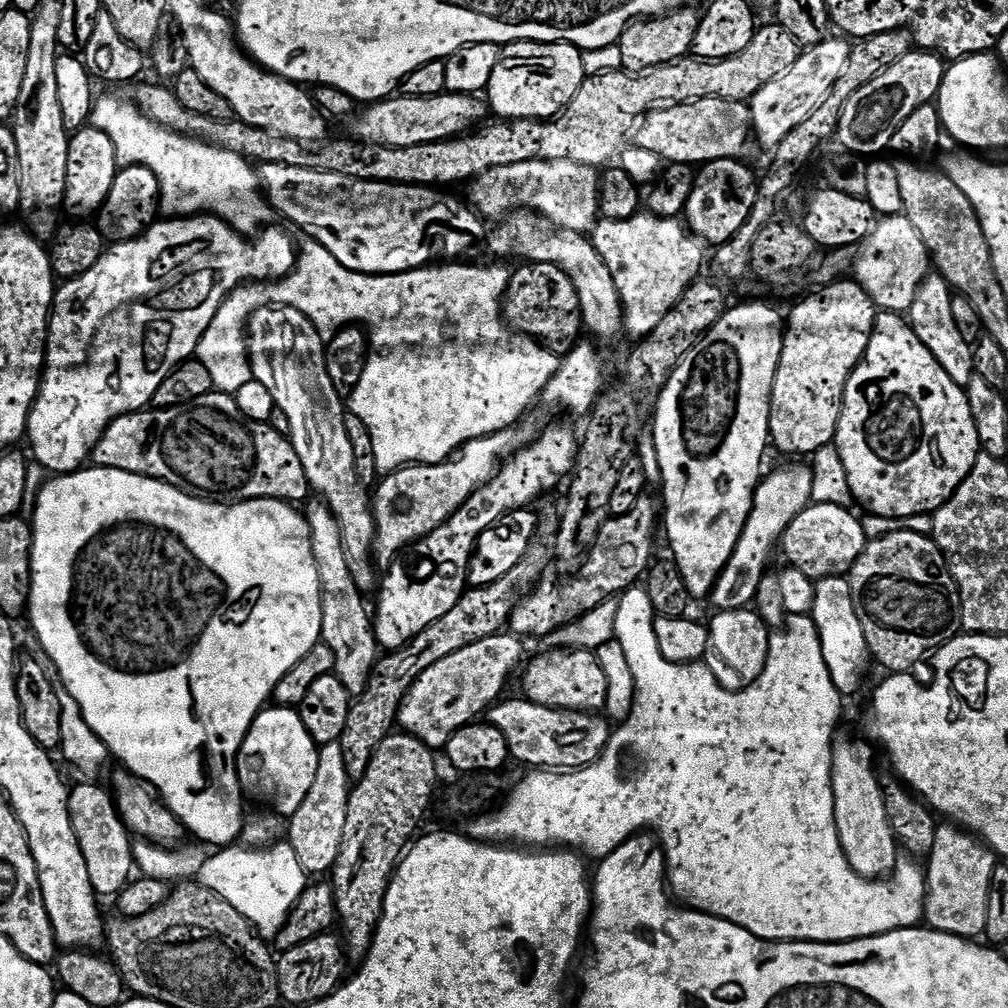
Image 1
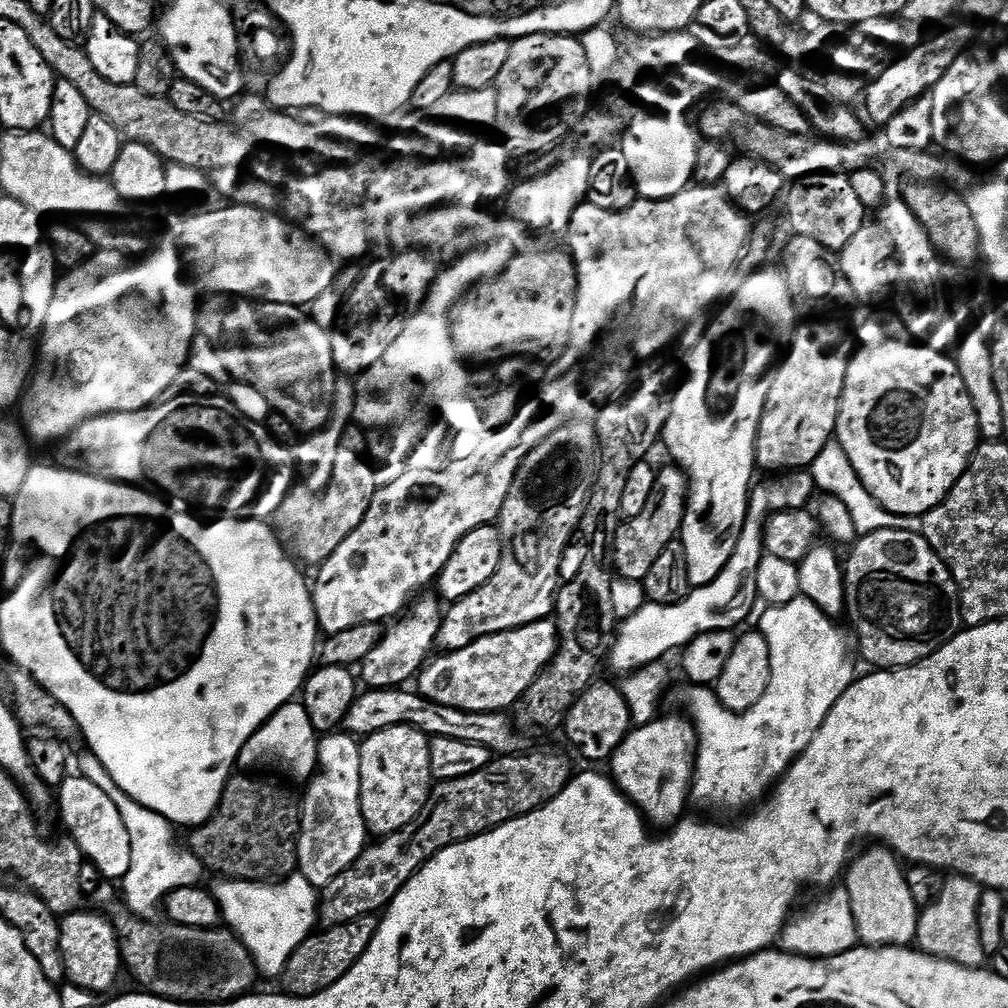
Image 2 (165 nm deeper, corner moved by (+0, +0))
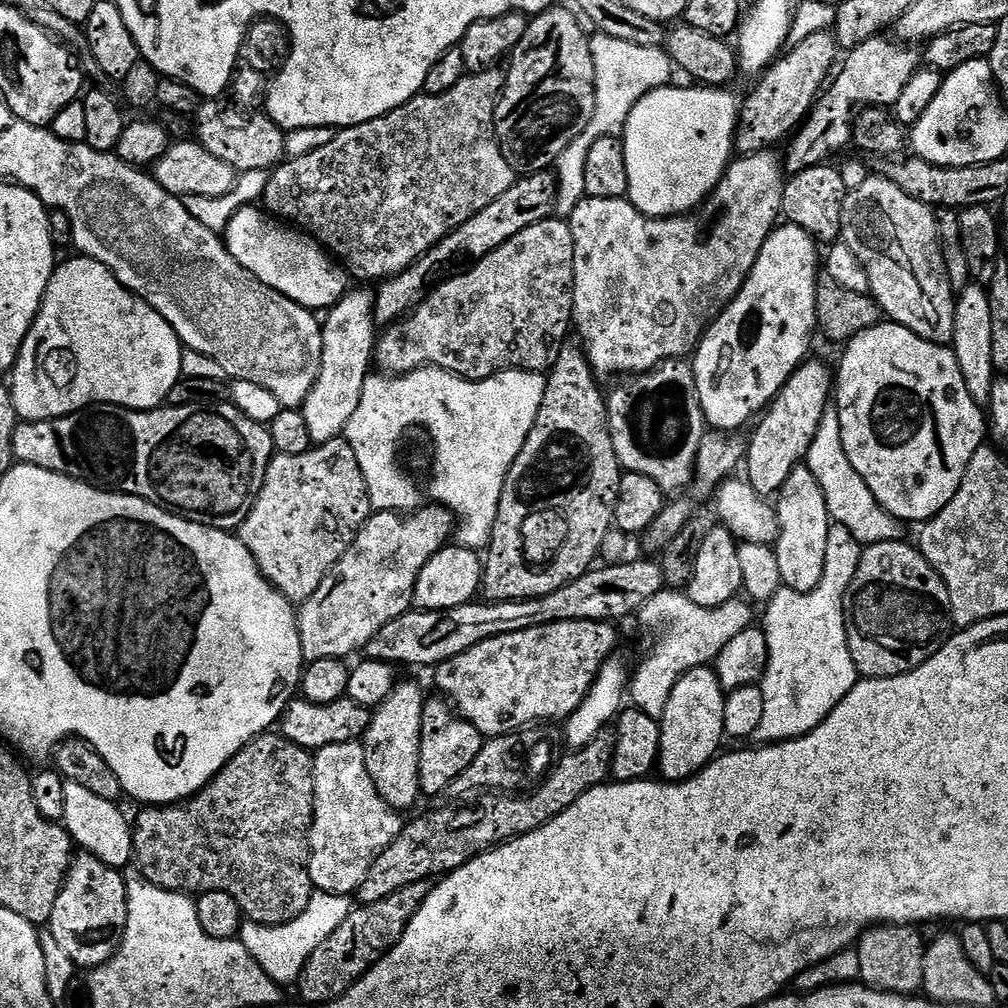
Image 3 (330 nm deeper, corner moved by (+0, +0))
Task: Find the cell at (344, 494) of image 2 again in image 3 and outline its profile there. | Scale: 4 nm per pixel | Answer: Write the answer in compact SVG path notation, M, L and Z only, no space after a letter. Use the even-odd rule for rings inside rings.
M341 438L315 445L304 454L273 455L254 510L250 510L246 522L240 524L238 535L246 550L254 554L254 562L258 562L264 577L287 600L303 602L310 599L318 586L322 586L326 574L330 574L342 554L346 554L373 511L366 478L362 474L362 466L358 466L354 446L350 446L348 439Z

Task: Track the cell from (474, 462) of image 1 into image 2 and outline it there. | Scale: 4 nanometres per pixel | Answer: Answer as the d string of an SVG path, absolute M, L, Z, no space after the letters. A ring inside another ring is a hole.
M693 183L691 186L682 189L678 194L674 194L665 200L645 200L640 198L637 199L635 204L621 212L598 210L598 206L587 202L580 204L578 210L574 210L570 222L566 225L566 232L568 232L568 245L566 245L566 248L572 257L572 261L576 263L576 281L578 282L576 301L574 302L574 326L570 326L570 342L564 347L563 352L559 353L551 361L551 364L553 363L552 369L549 370L548 377L545 378L544 385L540 388L540 393L533 400L525 399L517 407L515 415L503 427L481 435L484 437L481 438L480 445L473 452L466 453L461 460L456 460L453 464L445 463L434 472L413 470L402 474L402 478L398 478L394 482L377 487L374 502L370 502L370 510L366 510L366 518L362 518L358 530L354 530L354 534L350 534L350 538L346 538L346 542L342 542L342 546L338 546L338 550L334 550L334 554L330 554L330 558L325 564L319 565L317 572L320 573L316 576L316 584L314 580L312 601L316 611L316 623L320 625L321 633L325 637L329 637L334 634L342 634L342 630L350 630L359 624L380 624L385 622L384 620L389 619L388 621L391 621L393 618L399 617L409 607L413 597L423 593L427 589L424 587L431 580L433 583L439 577L441 570L444 569L446 562L450 558L450 554L458 546L458 542L462 538L466 538L466 534L470 534L470 530L481 528L484 524L499 521L500 507L506 502L506 494L510 494L510 486L518 474L520 463L528 457L530 450L534 450L534 446L546 442L546 438L550 438L550 434L554 434L554 430L558 430L570 423L571 420L577 419L583 413L580 411L583 410L584 403L600 406L611 401L617 394L623 393L637 365L659 357L663 353L660 351L671 340L673 343L679 337L684 325L701 319L705 315L703 312L723 294L724 287L727 286L728 279L732 276L732 271L734 273L737 271L740 258L744 255L744 248L748 244L750 223L748 224L747 219L749 220L749 217L732 201L727 191L715 184Z

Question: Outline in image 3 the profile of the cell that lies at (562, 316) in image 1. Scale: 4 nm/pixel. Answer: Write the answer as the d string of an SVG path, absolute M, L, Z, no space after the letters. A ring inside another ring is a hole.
M549 218L542 220L532 226L527 226L526 230L522 230L520 234L514 235L508 242L503 242L502 246L498 246L492 253L486 254L484 257L475 261L473 268L469 272L464 272L461 276L453 275L451 278L444 280L431 290L431 293L425 297L420 304L415 305L407 313L406 318L399 322L393 323L391 326L383 329L382 335L377 339L376 351L374 353L374 364L378 369L388 372L389 377L404 376L408 372L413 372L419 368L427 368L435 366L445 368L448 372L453 372L456 376L463 376L466 380L491 380L500 372L509 370L523 370L526 372L547 373L551 369L552 363L558 358L558 354L562 350L562 346L569 339L572 323L572 288L574 286L574 270L572 263L574 262L574 234L570 230L567 219Z

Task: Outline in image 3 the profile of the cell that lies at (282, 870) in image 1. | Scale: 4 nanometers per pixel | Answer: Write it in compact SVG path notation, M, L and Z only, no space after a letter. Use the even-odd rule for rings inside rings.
M313 891L306 910L298 918L282 925L264 925L245 921L239 930L238 938L250 956L254 958L267 976L276 984L287 986L297 983L306 961L326 940L334 934L339 926L349 917L354 907L353 901L347 896L330 895L329 892Z

